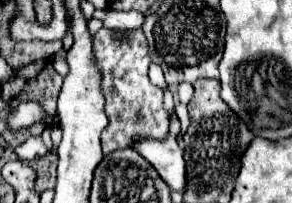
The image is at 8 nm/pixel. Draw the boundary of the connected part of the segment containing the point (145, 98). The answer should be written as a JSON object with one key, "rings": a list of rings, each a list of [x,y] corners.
{"rings":[[[100,28],[94,34],[94,54],[102,68],[102,90],[106,98],[106,116],[108,126],[102,134],[102,150],[110,154],[120,148],[128,148],[134,134],[148,138],[166,138],[168,136],[168,114],[162,106],[162,88],[150,82],[148,78],[148,42],[142,28],[126,30],[124,38],[114,38],[110,28]]]}

